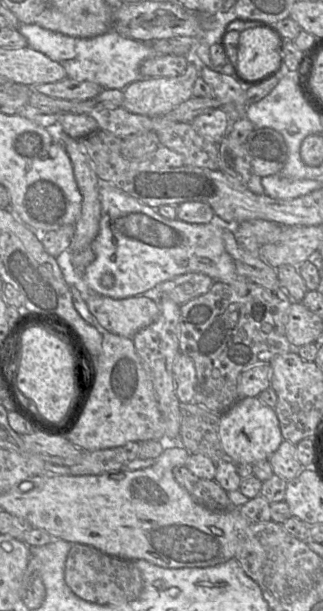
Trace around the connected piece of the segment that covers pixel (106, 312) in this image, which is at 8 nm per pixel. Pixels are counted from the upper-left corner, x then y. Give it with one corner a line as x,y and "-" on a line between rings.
94,294
85,302
106,331
128,338
153,323
159,314
157,300
144,296
113,299

